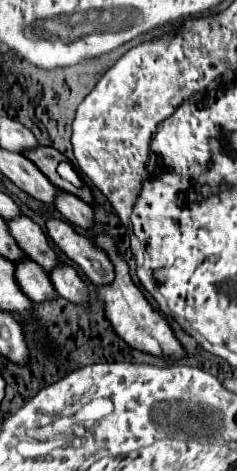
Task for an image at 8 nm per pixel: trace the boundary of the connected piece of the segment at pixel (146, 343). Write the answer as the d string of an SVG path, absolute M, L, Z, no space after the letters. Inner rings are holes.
M95 235L93 241L95 241L97 247L101 247L105 253L109 253L109 257L111 257L111 261L115 265L115 281L109 287L99 287L99 297L105 303L107 319L111 321L117 335L123 337L125 343L129 347L137 349L137 351L143 351L143 353L149 353L149 355L155 355L155 357L161 357L161 359L169 359L169 357L183 359L185 349L177 341L177 337L175 337L173 329L169 327L167 319L159 311L155 311L151 307L151 303L145 299L145 295L133 285L133 281L129 277L129 267L119 257L119 253L115 249L115 241L109 235Z

